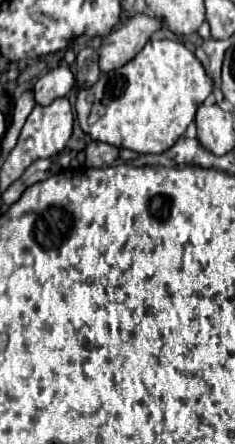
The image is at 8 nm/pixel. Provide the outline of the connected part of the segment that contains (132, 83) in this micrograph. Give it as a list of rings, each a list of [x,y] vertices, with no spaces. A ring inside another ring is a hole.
[[[151,39],[127,65],[111,73],[103,73],[91,89],[81,89],[77,95],[75,111],[81,129],[89,133],[91,139],[115,147],[125,147],[137,153],[155,155],[169,151],[177,143],[177,139],[185,133],[189,123],[193,123],[197,107],[211,95],[211,91],[213,79],[207,75],[205,67],[193,55],[193,51],[189,51],[181,41]]]

